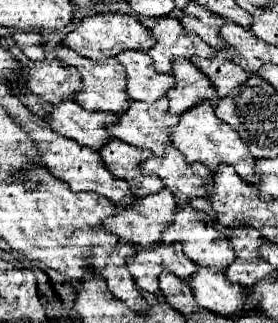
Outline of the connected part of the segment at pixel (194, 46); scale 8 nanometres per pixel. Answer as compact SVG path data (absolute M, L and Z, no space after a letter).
M160 17L156 19L156 25L150 29L152 37L156 39L156 45L146 49L146 55L152 59L152 67L158 73L170 73L170 61L176 59L190 59L192 55L208 57L214 55L214 49L208 47L200 37L190 35L184 31L180 21L176 17Z

